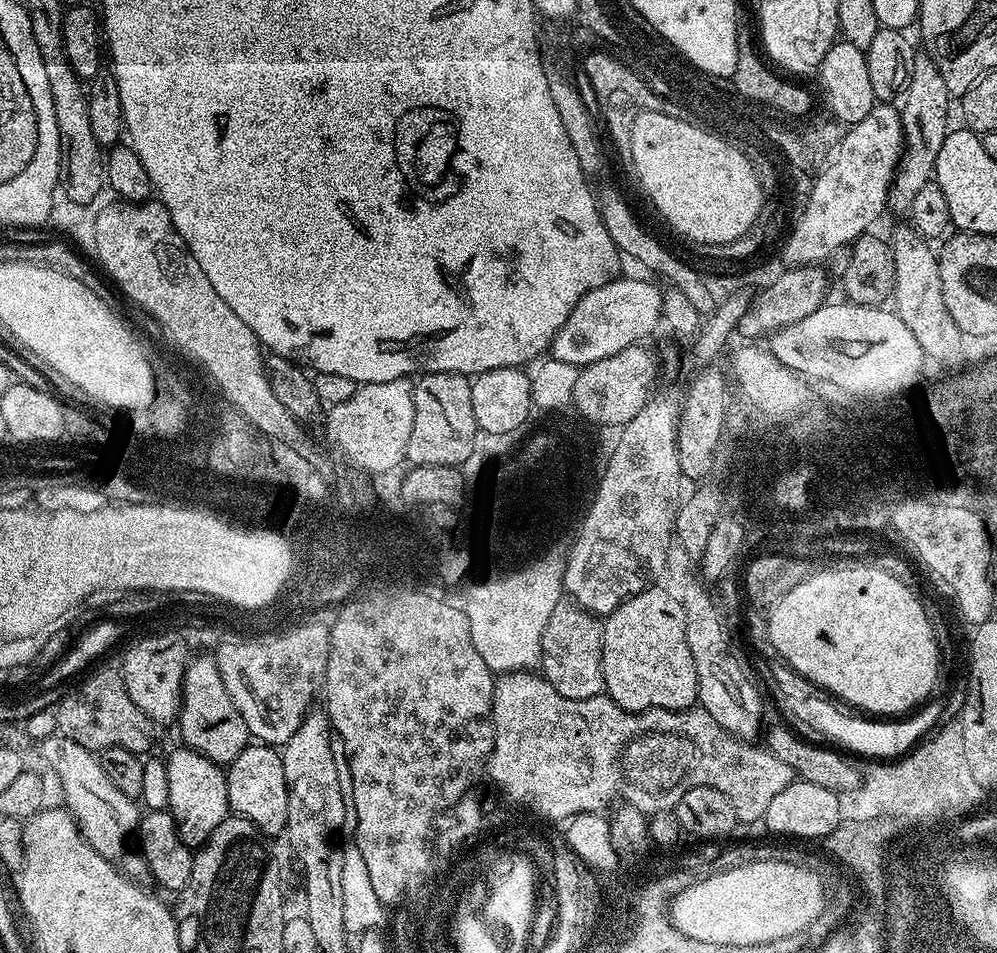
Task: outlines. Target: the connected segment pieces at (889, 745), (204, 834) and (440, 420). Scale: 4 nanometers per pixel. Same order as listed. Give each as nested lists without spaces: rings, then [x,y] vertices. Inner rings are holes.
[[[772,662],[761,664],[760,672],[764,676],[765,682],[776,690],[777,694],[784,699],[785,706],[806,727],[813,728],[818,735],[825,736],[826,739],[833,740],[836,744],[841,744],[841,746],[836,745],[841,749],[847,750],[846,748],[849,748],[849,753],[860,758],[899,758],[904,756],[909,750],[915,748],[921,737],[928,732],[927,728],[932,730],[937,727],[938,721],[936,722],[936,719],[944,712],[942,705],[928,702],[919,710],[913,711],[903,718],[870,718],[867,724],[860,724],[860,714],[858,714],[855,720],[840,720],[840,716],[832,716],[832,712],[824,712],[824,708],[820,708],[820,700],[812,700],[812,696],[808,696],[808,692],[804,692],[804,696],[800,696],[800,692],[792,692],[792,684],[788,684],[788,680],[780,680],[780,676],[776,676],[776,672],[773,672]]]
[[[179,746],[166,756],[166,779],[170,782],[170,798],[168,808],[171,811],[174,822],[180,831],[180,837],[189,846],[199,846],[207,842],[210,834],[222,826],[222,822],[230,815],[228,795],[226,794],[226,772],[221,765],[214,763],[200,752],[187,746]]]
[[[425,372],[413,383],[412,389],[414,430],[410,430],[407,463],[422,468],[456,468],[466,462],[474,450],[474,436],[477,432],[474,402],[470,402],[472,380],[457,372]]]

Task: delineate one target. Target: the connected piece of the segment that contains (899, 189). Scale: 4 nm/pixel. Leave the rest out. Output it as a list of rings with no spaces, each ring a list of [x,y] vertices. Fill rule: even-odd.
[[[918,54],[914,58],[914,74],[910,74],[908,89],[902,94],[904,105],[899,105],[900,125],[904,131],[904,151],[900,163],[896,165],[896,176],[892,179],[892,189],[888,192],[889,209],[901,214],[907,213],[914,202],[914,194],[922,190],[933,179],[936,170],[938,150],[942,150],[942,142],[948,137],[948,100],[950,94],[946,90],[946,82],[942,78],[942,70],[926,54]]]

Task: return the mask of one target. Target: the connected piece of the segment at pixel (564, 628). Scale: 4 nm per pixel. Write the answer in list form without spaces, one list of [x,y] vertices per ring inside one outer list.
[[[561,602],[554,606],[550,622],[546,622],[546,630],[542,630],[539,667],[544,679],[558,690],[558,694],[562,694],[562,698],[585,700],[604,692],[603,641],[604,625],[595,615],[575,602]]]

